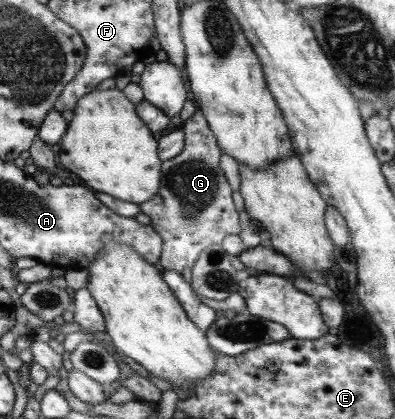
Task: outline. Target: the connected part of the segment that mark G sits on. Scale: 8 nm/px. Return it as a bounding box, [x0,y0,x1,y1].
[139,103,241,273]

